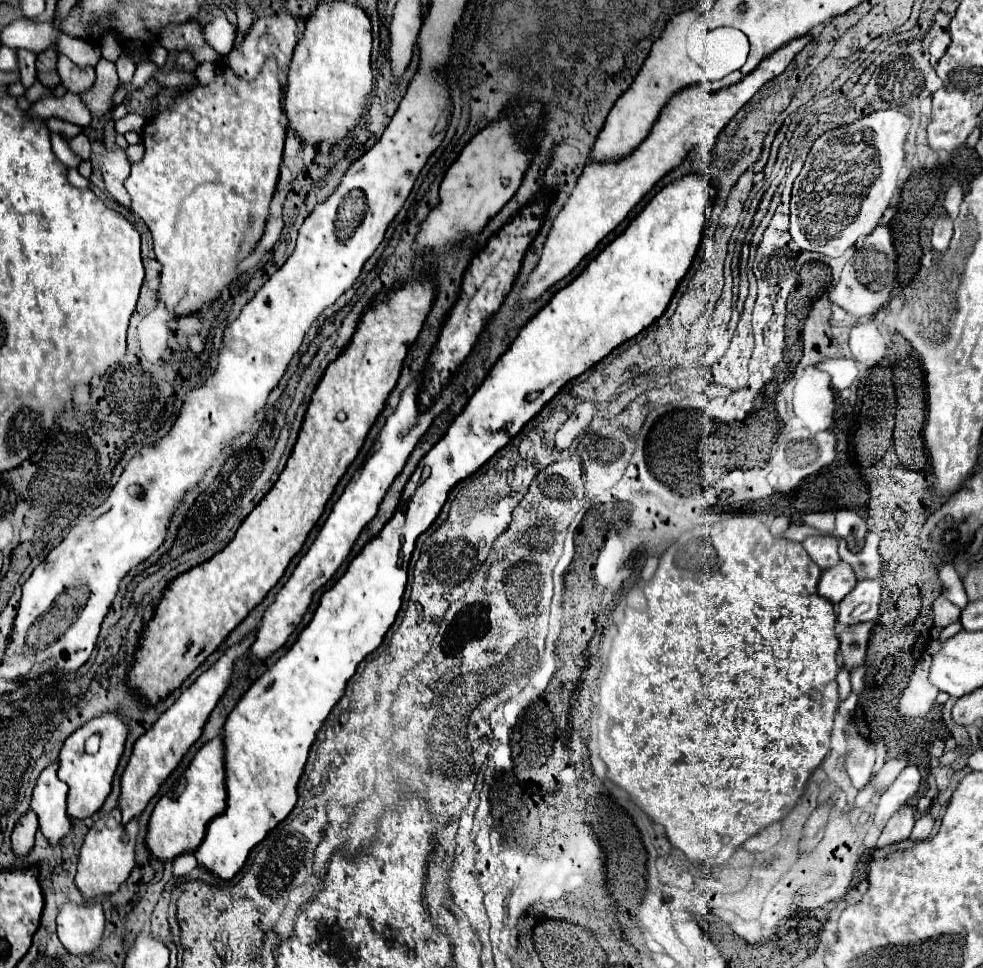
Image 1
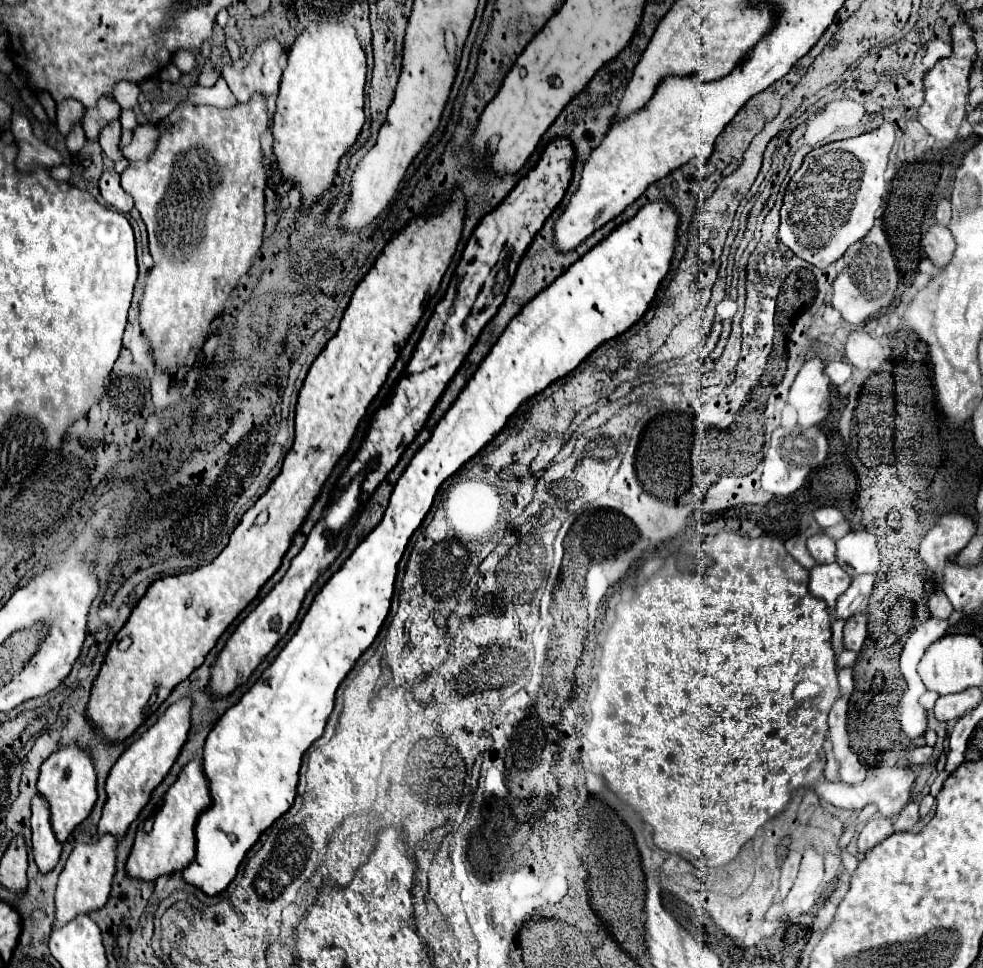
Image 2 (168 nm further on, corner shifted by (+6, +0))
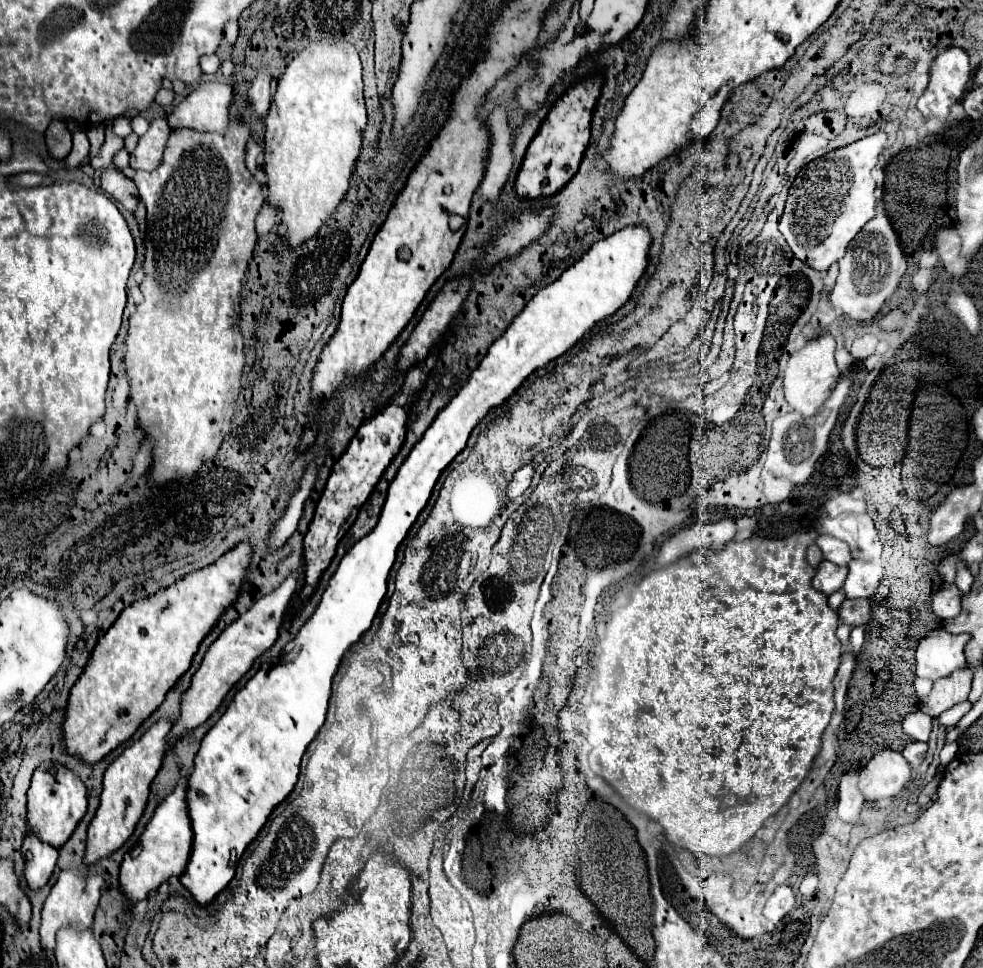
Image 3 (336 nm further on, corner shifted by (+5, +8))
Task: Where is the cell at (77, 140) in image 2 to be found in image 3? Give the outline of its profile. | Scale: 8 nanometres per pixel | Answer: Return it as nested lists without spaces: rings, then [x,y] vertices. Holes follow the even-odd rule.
[[[78,131],[78,133],[72,133],[72,141],[74,141],[74,147],[70,151],[70,155],[66,157],[66,165],[68,167],[76,167],[90,151],[90,143],[88,143],[88,137],[84,131]]]

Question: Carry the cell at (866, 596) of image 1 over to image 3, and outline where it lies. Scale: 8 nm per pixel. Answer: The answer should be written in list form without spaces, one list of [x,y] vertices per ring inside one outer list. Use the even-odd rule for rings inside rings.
[[[852,561],[848,565],[848,579],[844,583],[844,593],[848,599],[858,599],[858,597],[868,597],[876,593],[878,589],[878,575],[882,577],[882,567],[878,563],[864,563],[864,561]]]

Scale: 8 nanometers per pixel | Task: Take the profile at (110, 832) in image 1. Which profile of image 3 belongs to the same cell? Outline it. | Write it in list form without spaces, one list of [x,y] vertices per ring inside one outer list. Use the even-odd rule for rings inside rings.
[[[70,867],[66,871],[60,873],[56,885],[52,887],[44,909],[42,909],[42,925],[40,925],[40,939],[42,939],[42,947],[46,949],[54,949],[56,943],[56,931],[64,925],[64,923],[78,923],[80,929],[90,927],[92,925],[92,917],[94,911],[98,907],[98,899],[100,899],[100,891],[104,887],[104,877],[100,873],[80,873],[80,869]]]

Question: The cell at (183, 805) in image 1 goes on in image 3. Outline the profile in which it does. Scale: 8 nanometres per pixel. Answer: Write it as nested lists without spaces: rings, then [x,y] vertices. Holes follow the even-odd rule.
[[[180,781],[176,789],[156,807],[152,819],[144,827],[144,833],[140,837],[138,853],[126,853],[122,867],[120,867],[120,885],[124,895],[138,903],[148,897],[150,889],[160,887],[164,881],[168,881],[172,875],[182,875],[190,857],[194,833],[188,817],[188,803],[186,803],[186,783]]]

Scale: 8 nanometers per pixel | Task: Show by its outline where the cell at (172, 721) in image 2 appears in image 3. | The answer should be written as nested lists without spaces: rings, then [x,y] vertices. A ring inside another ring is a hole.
[[[168,719],[156,721],[138,741],[124,749],[120,757],[116,757],[104,773],[104,791],[100,795],[100,807],[88,827],[88,843],[86,843],[86,857],[84,863],[94,863],[112,851],[116,851],[132,833],[142,817],[142,811],[148,801],[150,783],[156,777],[166,751],[170,749],[168,733],[172,723]]]

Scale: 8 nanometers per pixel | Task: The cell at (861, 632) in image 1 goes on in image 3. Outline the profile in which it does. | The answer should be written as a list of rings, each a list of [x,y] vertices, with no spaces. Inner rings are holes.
[[[846,599],[838,611],[840,623],[848,627],[860,627],[870,621],[870,601],[868,599]]]

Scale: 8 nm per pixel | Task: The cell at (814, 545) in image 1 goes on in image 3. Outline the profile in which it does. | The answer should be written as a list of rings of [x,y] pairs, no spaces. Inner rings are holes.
[[[818,535],[816,545],[822,549],[824,559],[828,559],[828,561],[832,561],[836,565],[848,565],[852,561],[850,549],[840,539],[834,539],[830,535]]]

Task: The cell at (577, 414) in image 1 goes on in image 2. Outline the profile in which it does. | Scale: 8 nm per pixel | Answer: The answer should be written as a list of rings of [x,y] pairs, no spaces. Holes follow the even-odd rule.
[[[559,437],[549,439],[549,443],[545,443],[545,445],[541,447],[539,455],[531,461],[531,465],[529,465],[529,475],[537,475],[539,471],[543,471],[543,469],[551,463],[551,459],[559,453],[559,449],[561,449],[561,439],[559,439]]]

